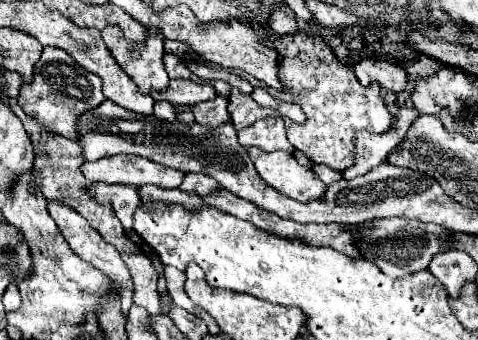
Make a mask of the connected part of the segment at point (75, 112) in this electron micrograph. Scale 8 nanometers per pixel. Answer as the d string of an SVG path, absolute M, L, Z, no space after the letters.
M55 47L43 49L43 55L35 65L31 85L21 85L19 93L19 105L27 115L35 117L47 131L59 133L67 139L79 139L79 133L75 133L75 121L79 121L87 109L101 105L101 101L105 101L105 97L101 93L99 77L95 77L95 73L87 73L87 69L75 63L71 55Z

